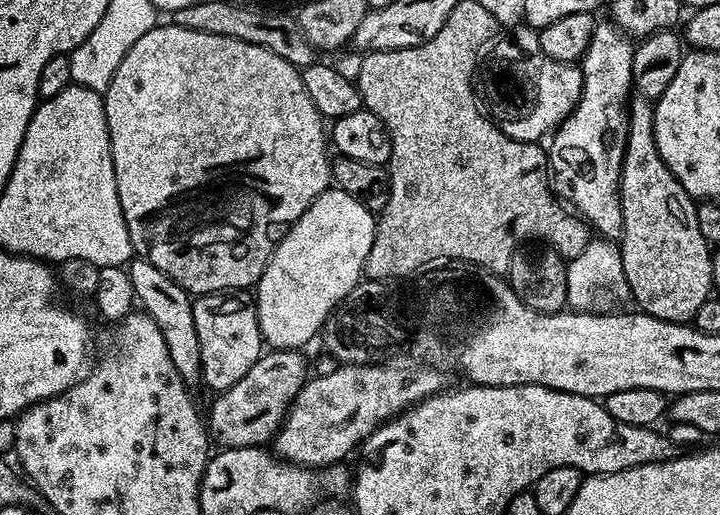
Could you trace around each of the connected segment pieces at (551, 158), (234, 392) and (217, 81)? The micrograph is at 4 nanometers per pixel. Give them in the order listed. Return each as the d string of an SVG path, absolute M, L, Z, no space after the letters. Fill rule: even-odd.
M611 22L597 23L594 34L590 38L590 46L586 46L586 54L578 61L578 67L582 74L582 90L580 91L580 101L576 103L576 109L568 115L567 120L560 121L560 127L551 133L550 141L552 145L547 145L548 153L548 171L560 185L555 185L554 192L557 197L565 205L570 206L571 211L579 216L589 229L597 237L604 237L606 240L619 241L624 234L624 223L622 222L622 202L620 201L620 175L622 174L622 166L624 165L624 155L626 154L626 138L628 137L628 105L630 97L633 95L634 89L632 86L632 71L634 70L634 54L636 49L633 41L630 39L627 32L624 32L619 26Z
M300 350L265 351L261 355L260 360L254 362L254 366L250 366L250 374L246 374L246 378L242 378L230 391L219 393L213 399L216 401L213 402L208 416L206 412L206 427L209 437L215 443L217 440L220 443L219 447L221 449L259 448L267 445L275 437L276 433L279 432L280 427L283 426L290 406L296 401L298 394L310 379L310 371L308 372L308 364L304 361L304 354Z
M171 22L163 24L142 34L142 38L130 46L130 54L122 58L122 66L118 66L114 82L110 82L110 86L102 93L114 158L118 202L126 218L132 251L137 257L158 266L162 274L178 282L178 286L190 294L232 292L236 288L248 290L260 280L273 250L288 233L292 223L302 218L304 211L332 184L333 157L328 156L330 136L326 131L326 120L314 102L310 102L310 94L306 94L306 86L300 77L301 69L286 62L286 58L278 58L278 54L238 38L222 38L218 34L190 30Z

